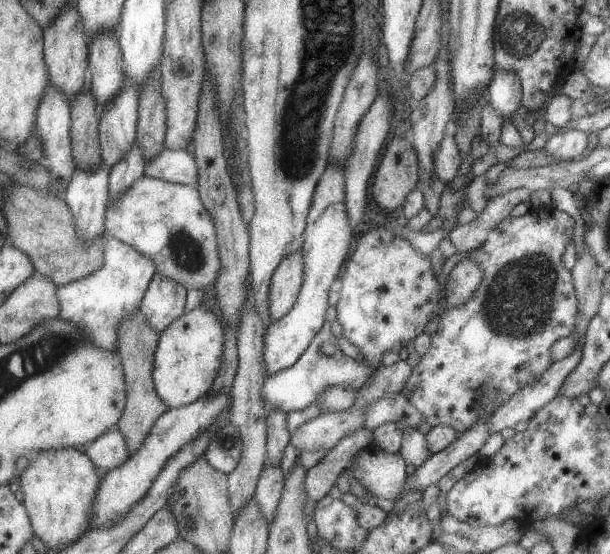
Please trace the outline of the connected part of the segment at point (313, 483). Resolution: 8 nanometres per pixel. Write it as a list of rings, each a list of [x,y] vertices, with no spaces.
[[[365,427],[343,436],[316,465],[307,469],[303,481],[306,496],[316,503],[324,496],[334,493],[332,484],[338,475],[351,466],[354,456],[370,446],[372,440],[371,430]]]

